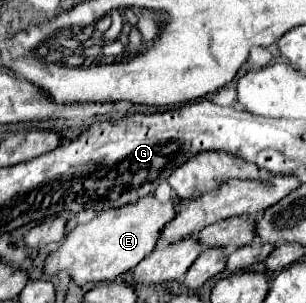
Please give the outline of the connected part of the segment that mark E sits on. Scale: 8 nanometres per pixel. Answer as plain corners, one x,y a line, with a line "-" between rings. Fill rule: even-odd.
151,195
139,199
135,205
101,211
95,219
91,219
85,225
77,225
73,231
65,235
63,245
53,249
45,259
43,275
55,277
61,271
67,271
73,283
79,287
89,283
113,281
119,275
137,267
155,249
159,241
159,231
173,217
175,217
173,201
159,203

